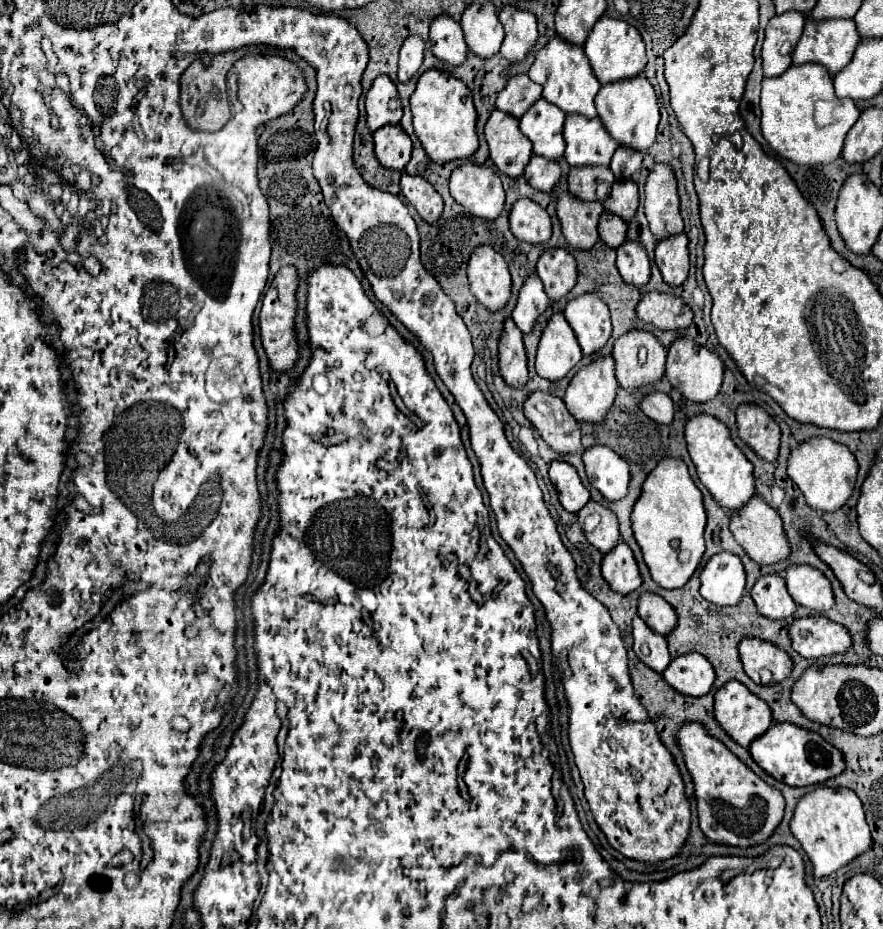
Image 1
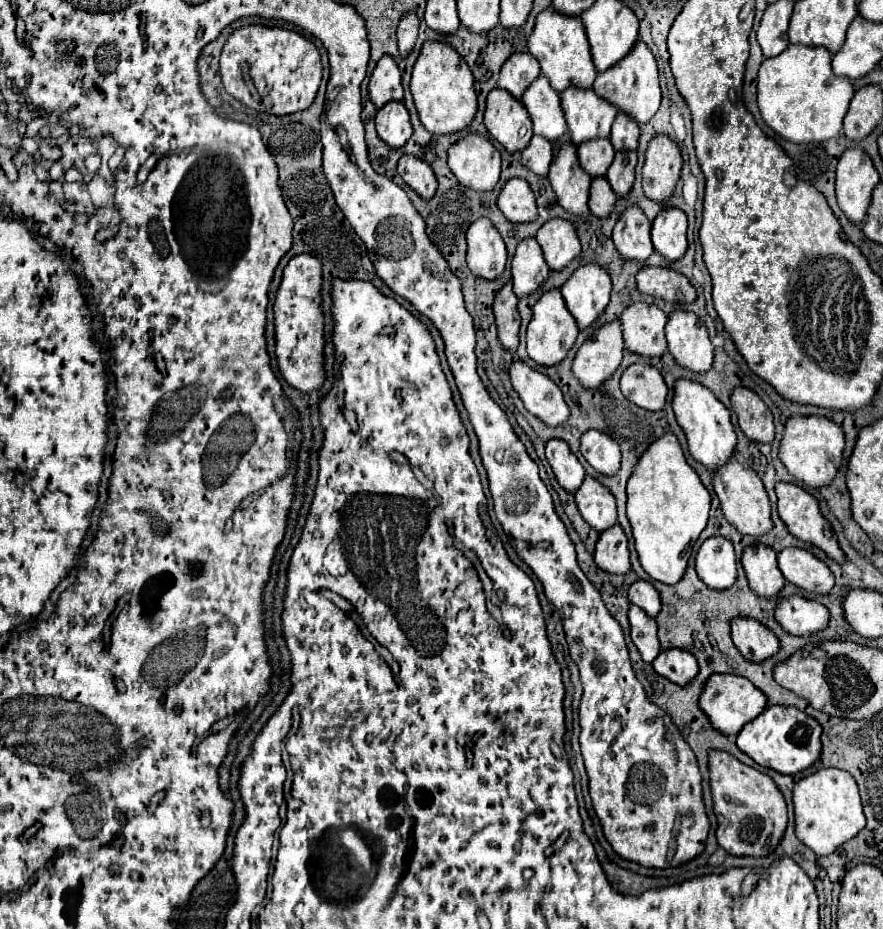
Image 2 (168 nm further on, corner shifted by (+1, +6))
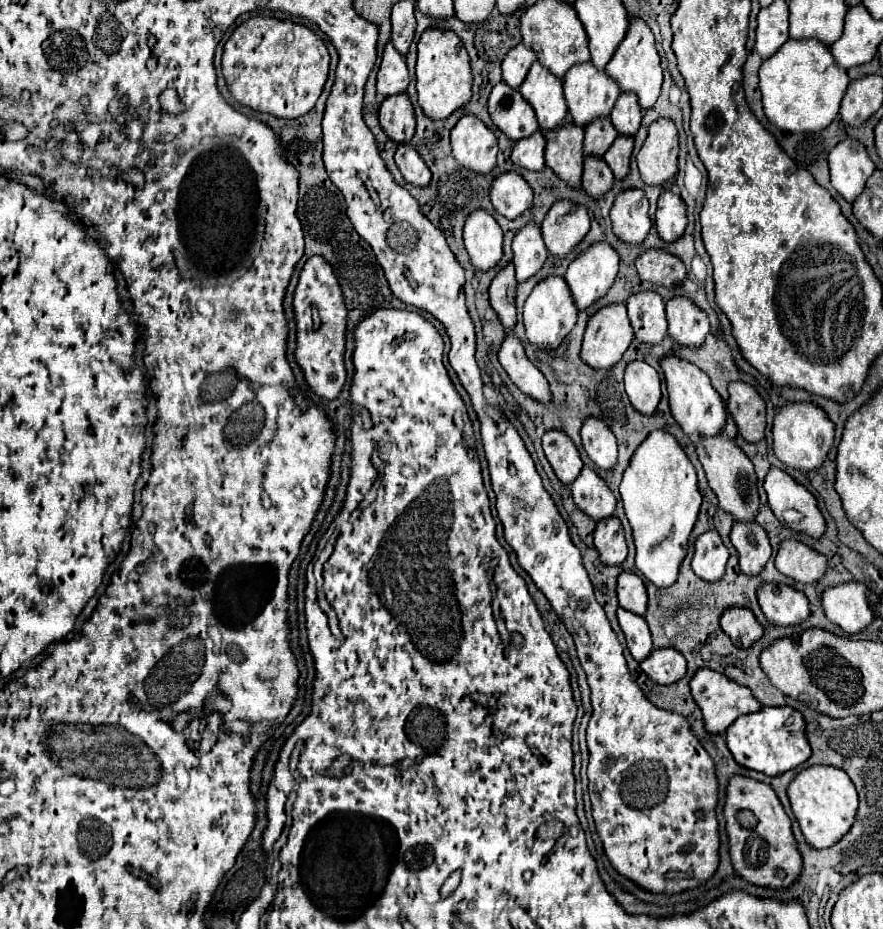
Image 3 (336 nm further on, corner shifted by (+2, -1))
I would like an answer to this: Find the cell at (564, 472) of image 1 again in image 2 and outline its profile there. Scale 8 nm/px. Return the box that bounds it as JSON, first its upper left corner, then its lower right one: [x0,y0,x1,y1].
[546,438,586,492]

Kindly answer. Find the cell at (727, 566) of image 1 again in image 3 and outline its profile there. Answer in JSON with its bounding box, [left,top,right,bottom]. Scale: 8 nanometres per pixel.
[693,531,729,581]

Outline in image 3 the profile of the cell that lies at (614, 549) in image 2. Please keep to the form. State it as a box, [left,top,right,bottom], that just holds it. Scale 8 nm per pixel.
[593,517,627,565]

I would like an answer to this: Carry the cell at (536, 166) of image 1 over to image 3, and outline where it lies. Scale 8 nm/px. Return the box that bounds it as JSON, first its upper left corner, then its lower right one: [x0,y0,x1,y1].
[511,131,545,171]

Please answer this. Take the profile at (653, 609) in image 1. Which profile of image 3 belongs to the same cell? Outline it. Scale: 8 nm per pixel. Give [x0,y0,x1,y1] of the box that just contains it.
[617,571,647,615]

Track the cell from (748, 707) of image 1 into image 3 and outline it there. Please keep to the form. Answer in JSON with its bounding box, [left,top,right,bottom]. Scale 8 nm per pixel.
[689,669,761,735]

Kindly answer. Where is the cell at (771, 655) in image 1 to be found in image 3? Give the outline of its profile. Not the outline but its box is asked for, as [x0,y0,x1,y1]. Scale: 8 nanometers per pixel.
[721,607,763,649]

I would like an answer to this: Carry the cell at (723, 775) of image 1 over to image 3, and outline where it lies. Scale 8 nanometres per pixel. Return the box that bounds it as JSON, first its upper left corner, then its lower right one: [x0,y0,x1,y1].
[723,775,801,887]

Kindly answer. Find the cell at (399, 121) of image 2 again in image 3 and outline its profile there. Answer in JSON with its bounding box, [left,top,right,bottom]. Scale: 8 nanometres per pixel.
[379,93,415,143]

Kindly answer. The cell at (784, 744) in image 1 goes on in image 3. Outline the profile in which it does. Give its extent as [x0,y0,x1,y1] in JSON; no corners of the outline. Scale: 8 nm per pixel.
[725,707,811,777]

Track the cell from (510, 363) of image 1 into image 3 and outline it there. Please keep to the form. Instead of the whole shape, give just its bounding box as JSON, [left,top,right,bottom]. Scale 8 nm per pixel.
[489,263,517,329]

